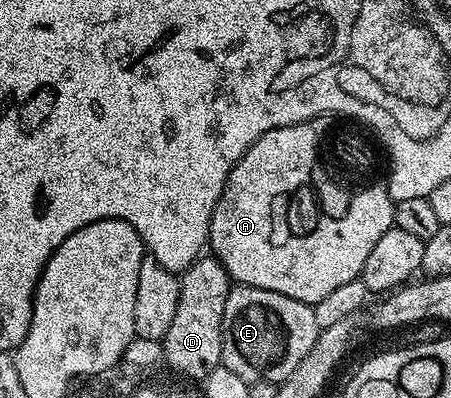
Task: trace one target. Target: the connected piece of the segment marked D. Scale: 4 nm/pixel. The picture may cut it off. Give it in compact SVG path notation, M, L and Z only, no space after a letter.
M212 254L198 256L190 268L180 273L179 279L181 290L178 306L163 339L165 362L179 375L186 376L189 380L204 382L211 370L222 367L221 327L231 281L227 270Z

